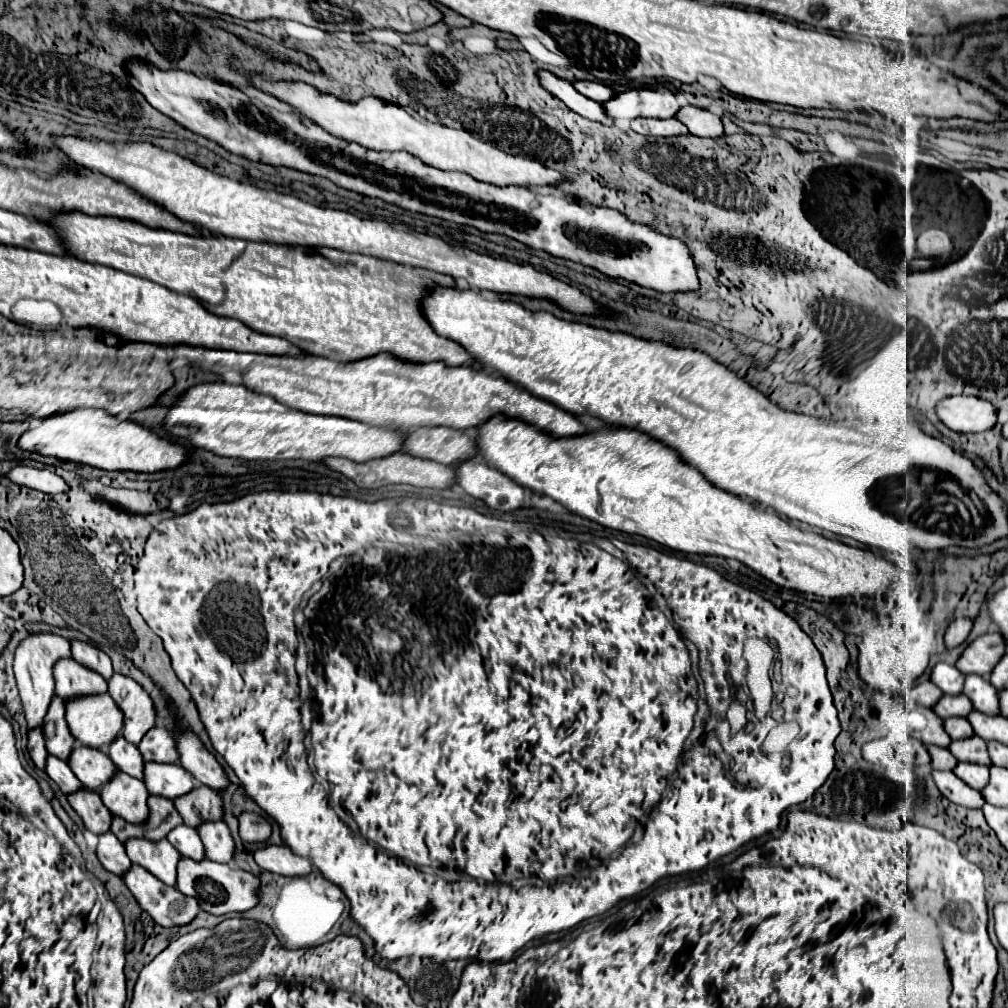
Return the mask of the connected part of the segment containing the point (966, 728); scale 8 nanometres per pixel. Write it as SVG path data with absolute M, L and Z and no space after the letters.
M945 718L943 720L943 728L945 732L953 738L953 740L959 740L959 738L967 738L967 736L973 736L973 728L969 726L969 722L965 722L965 718Z

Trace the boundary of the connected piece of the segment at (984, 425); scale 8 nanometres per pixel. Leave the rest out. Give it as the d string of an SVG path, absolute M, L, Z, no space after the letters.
M947 396L935 406L939 420L955 432L981 432L997 422L995 406L975 396Z

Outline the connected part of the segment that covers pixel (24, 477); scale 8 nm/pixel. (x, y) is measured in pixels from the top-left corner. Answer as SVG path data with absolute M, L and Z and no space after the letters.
M13 466L5 478L9 478L15 484L39 490L39 492L47 492L47 494L59 494L67 490L67 484L63 478L59 478L55 472L51 470L37 470L37 468L29 468L29 466Z

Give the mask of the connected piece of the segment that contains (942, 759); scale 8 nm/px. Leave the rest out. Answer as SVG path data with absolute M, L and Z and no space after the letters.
M929 744L927 752L931 754L931 766L937 770L953 770L953 766L957 764L957 758L953 758L953 754L949 754L947 748Z

